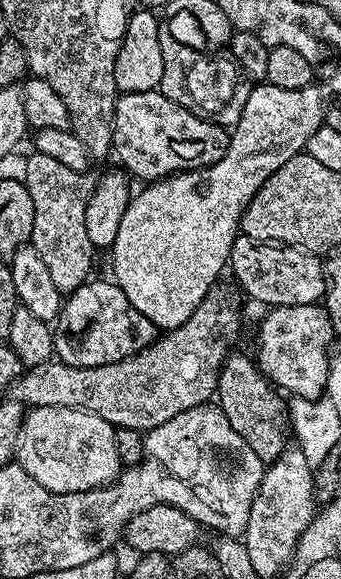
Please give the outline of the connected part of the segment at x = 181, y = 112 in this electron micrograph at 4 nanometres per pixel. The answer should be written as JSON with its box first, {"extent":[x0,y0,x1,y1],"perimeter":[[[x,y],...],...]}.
{"extent":[113,90,230,182],"perimeter":[[[160,90],[152,92],[123,92],[118,95],[117,105],[113,107],[113,148],[121,159],[120,167],[130,177],[138,176],[141,182],[152,182],[163,176],[190,168],[205,168],[208,164],[219,162],[229,145],[230,133],[224,132],[217,124],[212,124],[209,118],[193,112],[189,108],[171,102]]]}

